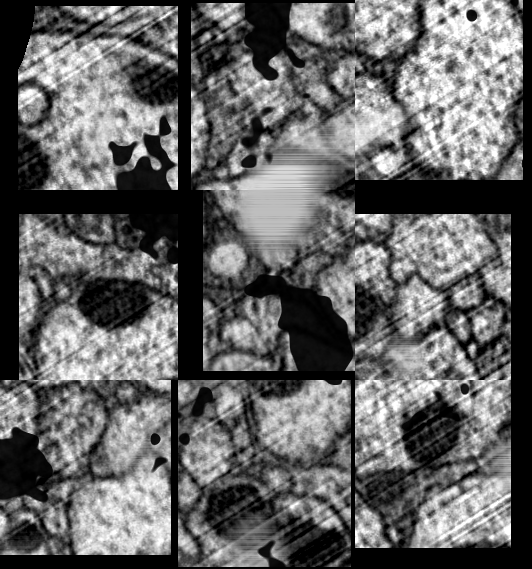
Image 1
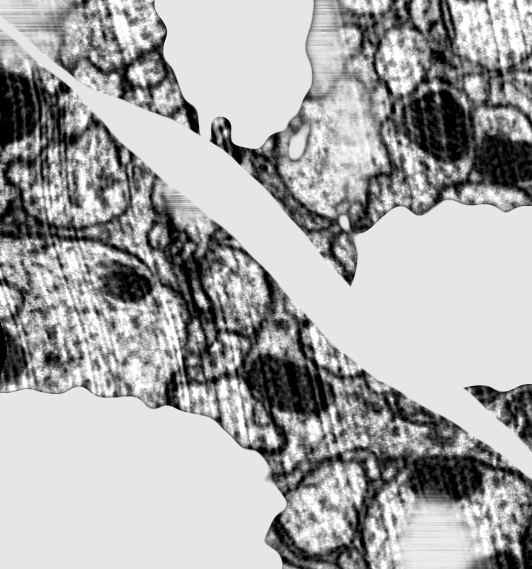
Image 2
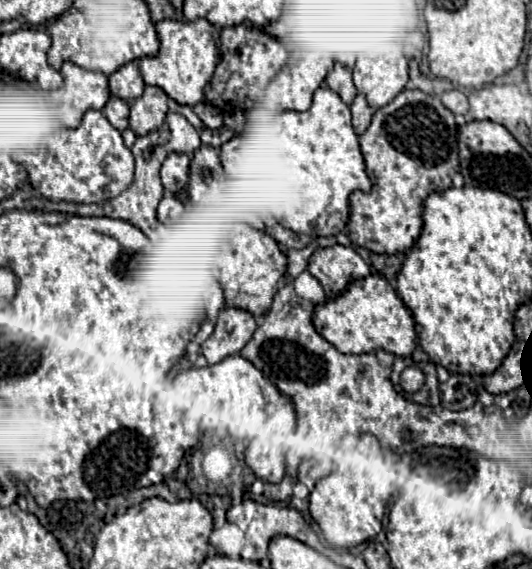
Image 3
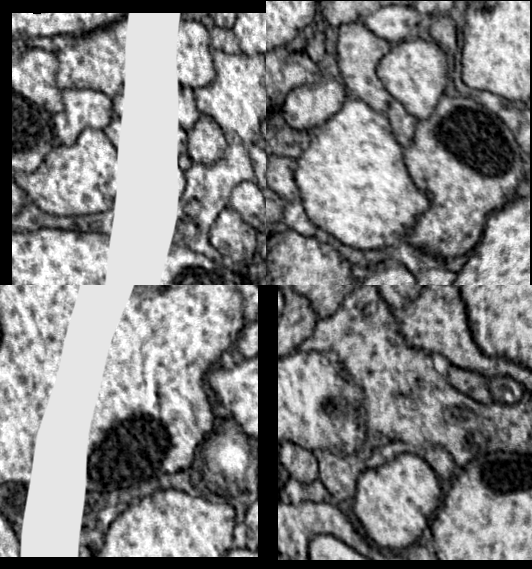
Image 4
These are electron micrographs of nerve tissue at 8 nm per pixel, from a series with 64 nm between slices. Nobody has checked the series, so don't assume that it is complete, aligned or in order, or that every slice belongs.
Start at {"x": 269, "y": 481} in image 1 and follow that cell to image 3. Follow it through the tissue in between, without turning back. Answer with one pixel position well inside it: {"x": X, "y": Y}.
{"x": 457, "y": 102}

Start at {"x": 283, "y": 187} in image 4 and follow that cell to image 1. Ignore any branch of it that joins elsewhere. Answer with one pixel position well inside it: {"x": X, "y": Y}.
{"x": 55, "y": 514}

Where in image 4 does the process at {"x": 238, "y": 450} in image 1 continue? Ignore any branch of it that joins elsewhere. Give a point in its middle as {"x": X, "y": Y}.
{"x": 444, "y": 27}

